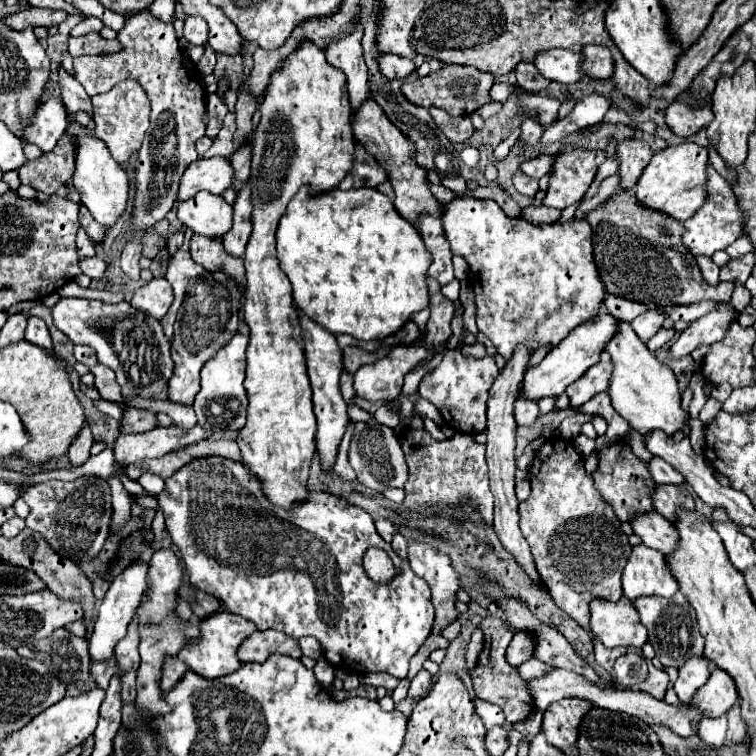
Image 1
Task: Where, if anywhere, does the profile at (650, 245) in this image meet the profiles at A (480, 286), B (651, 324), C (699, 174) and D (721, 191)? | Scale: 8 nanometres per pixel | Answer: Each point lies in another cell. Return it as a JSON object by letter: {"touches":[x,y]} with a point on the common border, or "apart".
{"A":{"touches":[593,256]},"B":{"touches":[657,306]},"C":{"touches":[654,209]},"D":{"touches":[683,242]}}

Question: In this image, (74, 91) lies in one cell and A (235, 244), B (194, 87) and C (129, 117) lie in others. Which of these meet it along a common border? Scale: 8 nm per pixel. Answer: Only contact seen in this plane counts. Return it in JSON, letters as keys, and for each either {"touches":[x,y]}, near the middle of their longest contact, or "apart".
{"A":"apart","B":{"touches":[82,86]},"C":{"touches":[92,108]}}

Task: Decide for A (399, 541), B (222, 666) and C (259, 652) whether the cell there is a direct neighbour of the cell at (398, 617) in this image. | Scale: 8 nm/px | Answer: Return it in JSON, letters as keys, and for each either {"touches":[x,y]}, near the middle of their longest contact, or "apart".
{"A":{"touches":[396,552]},"B":{"touches":[244,618]},"C":{"touches":[279,631]}}

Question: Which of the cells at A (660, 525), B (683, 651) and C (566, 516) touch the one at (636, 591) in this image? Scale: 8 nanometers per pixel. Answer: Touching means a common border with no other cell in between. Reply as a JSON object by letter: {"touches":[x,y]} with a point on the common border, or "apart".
{"A":{"touches":[653,548]},"B":{"touches":[650,595]},"C":{"touches":[622,573]}}

